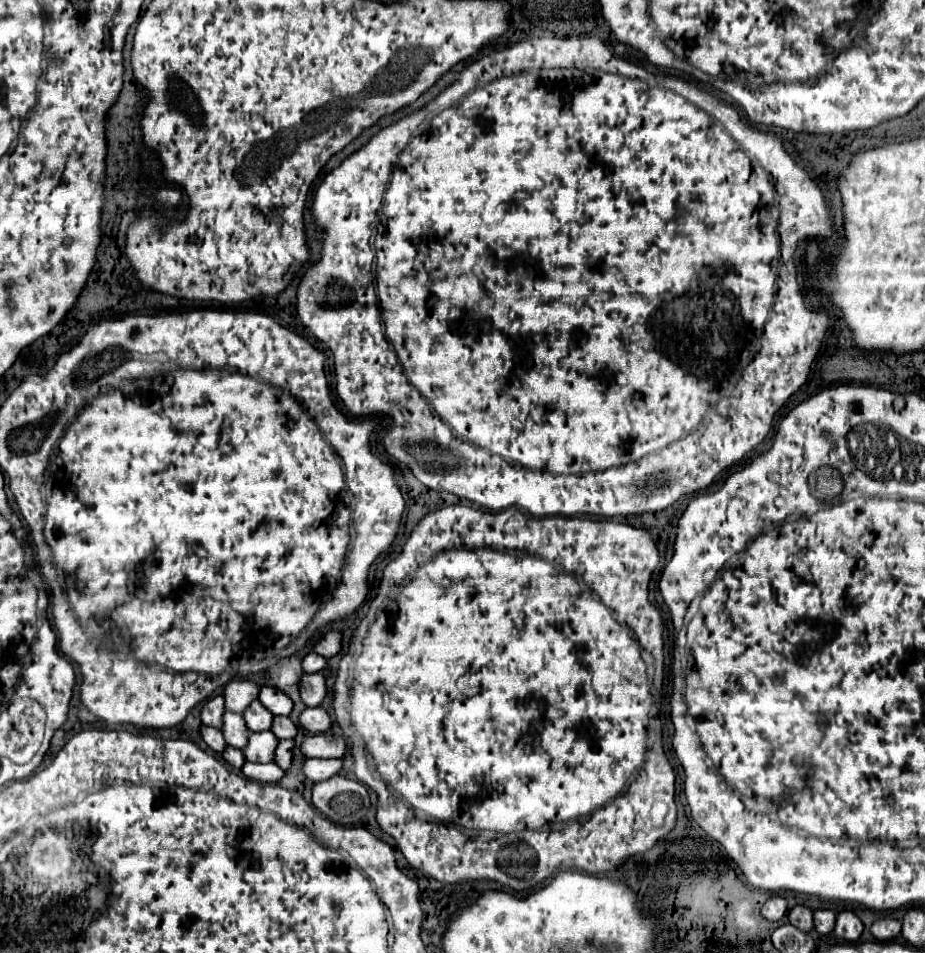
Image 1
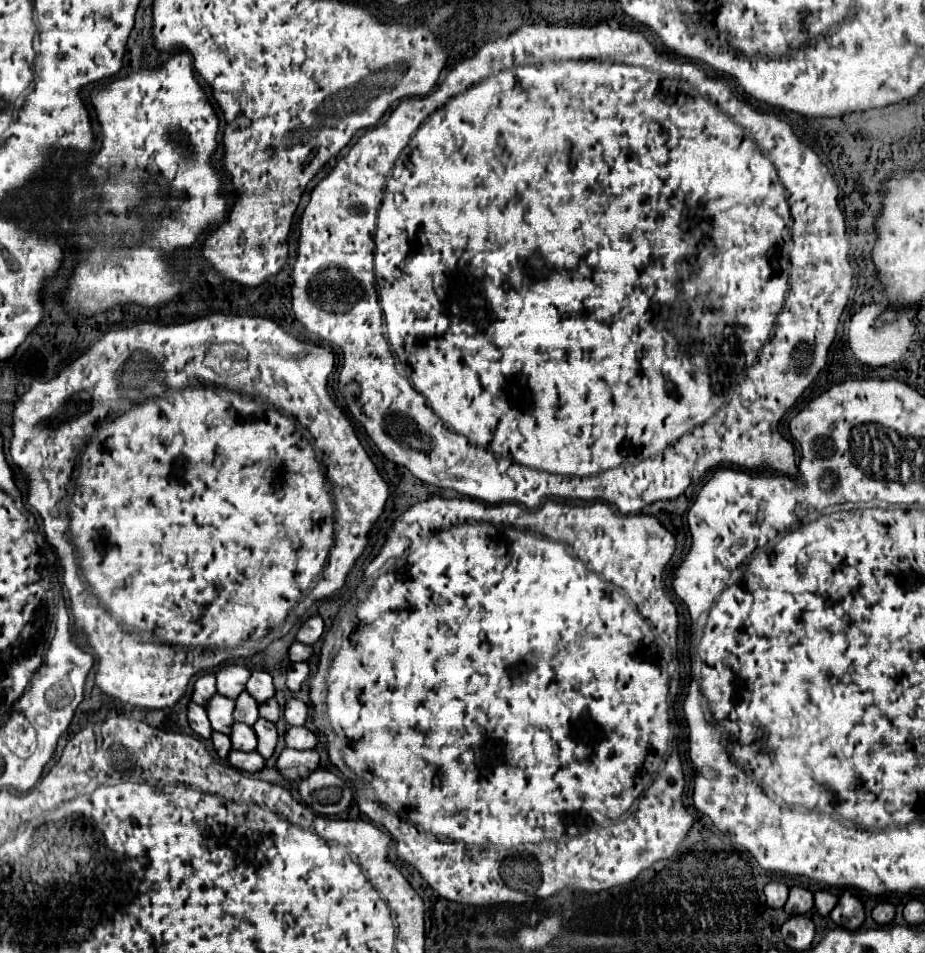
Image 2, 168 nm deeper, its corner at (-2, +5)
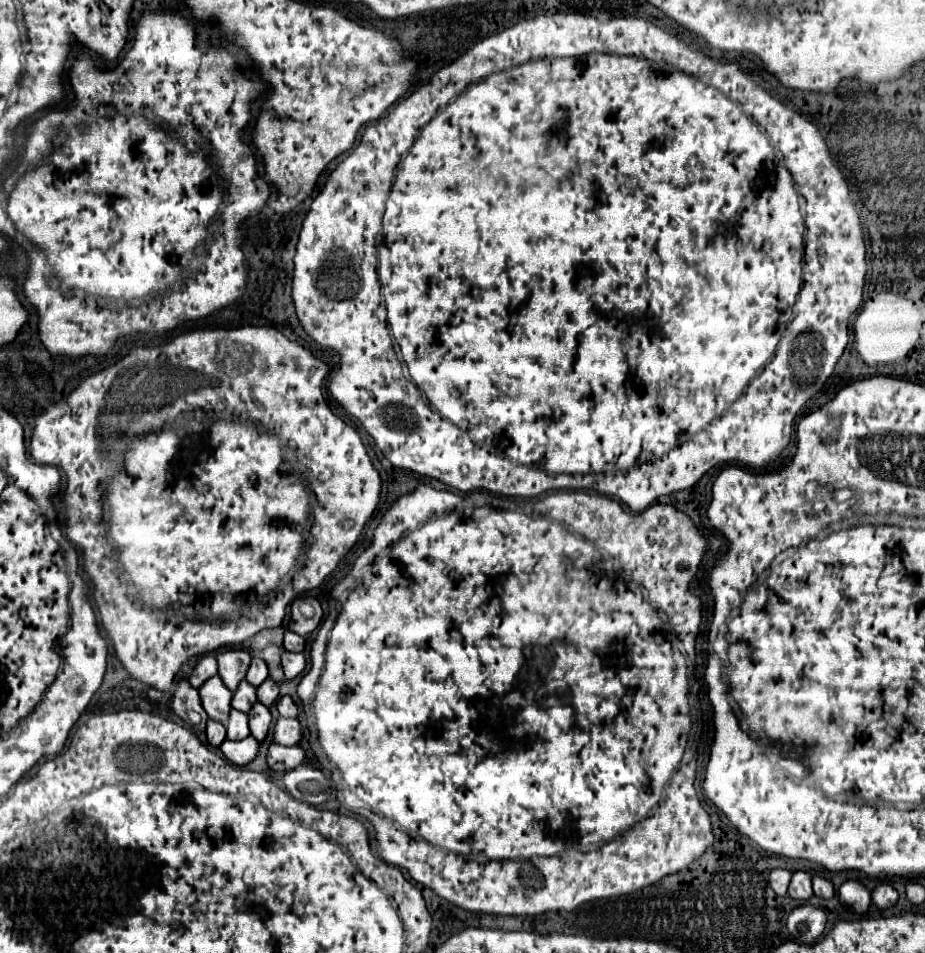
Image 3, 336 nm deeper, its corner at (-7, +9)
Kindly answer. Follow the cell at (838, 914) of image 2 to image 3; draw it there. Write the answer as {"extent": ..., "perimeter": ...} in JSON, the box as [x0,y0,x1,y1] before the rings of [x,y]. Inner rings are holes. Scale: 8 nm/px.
{"extent":[838,880,870,914],"perimeter":[[[848,880],[840,886],[838,890],[838,898],[844,906],[850,906],[852,910],[856,910],[858,914],[864,914],[870,906],[870,892],[856,880]]]}

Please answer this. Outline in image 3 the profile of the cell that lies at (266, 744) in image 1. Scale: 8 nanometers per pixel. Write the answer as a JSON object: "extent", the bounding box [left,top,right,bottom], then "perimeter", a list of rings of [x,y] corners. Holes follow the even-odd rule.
{"extent":[226,710,250,740],"perimeter":[[[232,710],[230,712],[230,722],[226,726],[228,730],[228,740],[244,740],[244,736],[250,736],[250,728],[248,728],[248,716],[244,712]]]}

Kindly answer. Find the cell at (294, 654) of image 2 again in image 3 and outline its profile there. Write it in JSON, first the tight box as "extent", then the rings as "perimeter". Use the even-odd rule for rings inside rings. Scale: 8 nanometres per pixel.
{"extent":[284,630,304,652],"perimeter":[[[288,630],[288,632],[284,634],[284,648],[286,648],[288,652],[302,652],[302,650],[304,650],[304,638]]]}

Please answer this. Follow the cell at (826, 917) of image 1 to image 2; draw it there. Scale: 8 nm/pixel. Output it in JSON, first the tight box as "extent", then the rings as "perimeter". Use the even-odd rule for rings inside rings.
{"extent":[815,890,837,916],"perimeter":[[[825,890],[815,892],[815,908],[817,908],[817,912],[819,912],[821,916],[827,916],[827,914],[833,910],[835,904],[837,904],[837,896],[835,896],[835,894],[825,892]]]}

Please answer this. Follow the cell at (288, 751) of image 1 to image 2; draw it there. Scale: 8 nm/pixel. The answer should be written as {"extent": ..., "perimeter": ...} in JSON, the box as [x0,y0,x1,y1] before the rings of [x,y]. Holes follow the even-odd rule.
{"extent":[253,718,277,758],"perimeter":[[[259,718],[253,724],[253,730],[257,734],[257,752],[263,758],[269,758],[273,754],[275,744],[277,744],[277,728],[275,728],[275,724],[265,720],[265,718]]]}

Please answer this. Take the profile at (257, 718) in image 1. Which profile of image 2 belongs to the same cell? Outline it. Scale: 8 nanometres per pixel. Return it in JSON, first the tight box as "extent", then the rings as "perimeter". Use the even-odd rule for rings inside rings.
{"extent":[233,692,259,726],"perimeter":[[[241,692],[239,698],[235,700],[235,710],[233,710],[233,718],[237,722],[243,722],[247,726],[253,726],[255,720],[259,718],[259,712],[257,712],[257,702],[255,698],[251,698],[249,692]]]}

